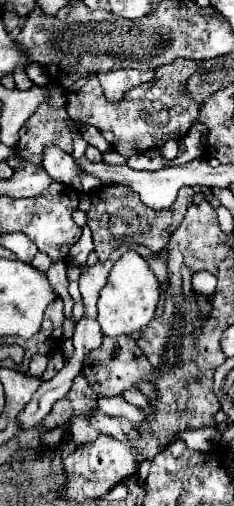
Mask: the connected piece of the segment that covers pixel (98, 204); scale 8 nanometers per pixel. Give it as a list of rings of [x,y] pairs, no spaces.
[[[120,184],[102,186],[96,192],[92,192],[90,198],[92,198],[92,208],[88,212],[88,226],[92,230],[94,250],[98,254],[98,260],[106,262],[108,256],[112,254],[112,250],[116,250],[124,242],[144,244],[144,246],[148,246],[154,252],[164,250],[166,244],[168,244],[170,234],[180,226],[186,210],[188,210],[188,206],[192,204],[194,190],[190,186],[184,186],[178,192],[176,202],[168,210],[152,210],[152,208],[148,208],[138,198],[138,194],[134,190],[130,190],[128,186],[120,186]]]

